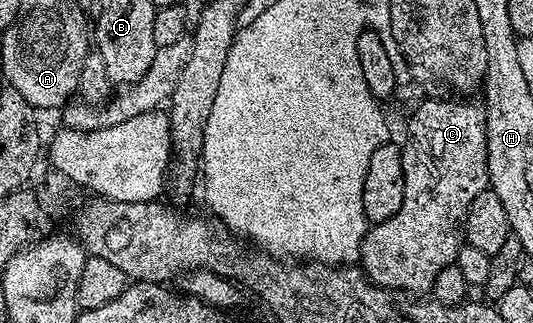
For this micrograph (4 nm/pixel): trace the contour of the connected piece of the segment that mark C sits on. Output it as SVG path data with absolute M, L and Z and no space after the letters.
M426 97L424 99L425 102L421 102L417 106L417 111L414 112L413 115L409 118L409 135L406 136L405 142L403 141L403 145L401 146L401 154L402 154L402 170L403 170L403 184L405 187L403 188L403 196L405 199L403 200L402 207L399 208L399 212L395 213L391 216L390 219L383 220L382 223L377 225L370 225L368 229L365 231L365 239L363 240L363 244L361 245L361 261L359 263L362 270L365 271L365 275L369 277L369 281L374 282L377 286L381 286L384 290L400 290L410 296L421 296L424 292L432 291L433 285L435 284L435 278L439 276L441 272L443 272L443 268L447 268L448 266L454 265L457 260L457 253L461 251L461 247L463 245L463 231L465 228L465 217L467 216L467 212L471 208L471 200L475 196L479 196L479 192L483 192L489 186L489 173L487 172L487 132L485 131L485 107L484 105L478 104L477 106L473 102L473 100L454 100L453 98L430 98Z

